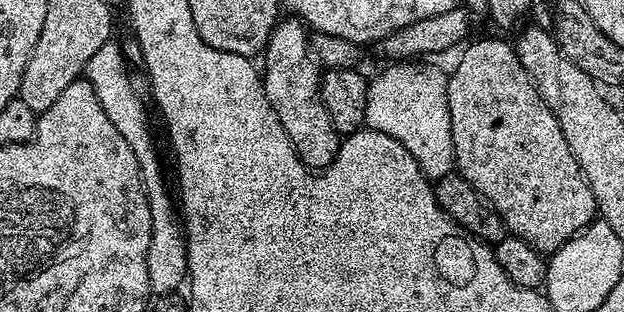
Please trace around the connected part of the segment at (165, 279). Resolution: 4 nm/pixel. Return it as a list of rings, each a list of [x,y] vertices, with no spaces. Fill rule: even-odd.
[[[110,39],[91,55],[84,76],[91,83],[107,119],[115,123],[119,135],[127,139],[131,151],[141,168],[141,178],[145,184],[147,203],[151,207],[151,247],[147,251],[147,275],[149,287],[154,294],[176,293],[186,284],[189,264],[185,254],[185,234],[175,212],[175,201],[169,198],[169,189],[165,186],[165,177],[161,174],[161,161],[157,158],[157,149],[153,146],[153,133],[149,130],[149,117],[145,114],[145,105],[139,94],[133,90],[133,81],[129,78],[130,62],[121,54],[121,46]]]

